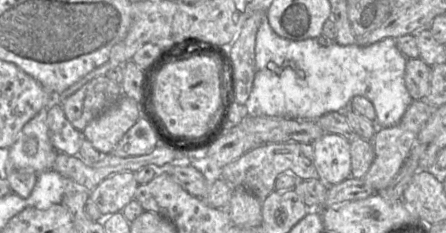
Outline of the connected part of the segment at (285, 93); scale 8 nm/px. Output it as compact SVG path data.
M265 17L256 34L256 73L252 94L260 104L262 115L303 120L317 120L327 113L339 112L353 97L363 96L375 108L378 128L393 127L400 122L409 106L405 97L404 81L407 60L395 49L388 50L391 43L395 43L394 38L385 38L367 46L357 43L341 46L336 42L329 46L321 46L317 39L312 38L289 40L277 35Z

